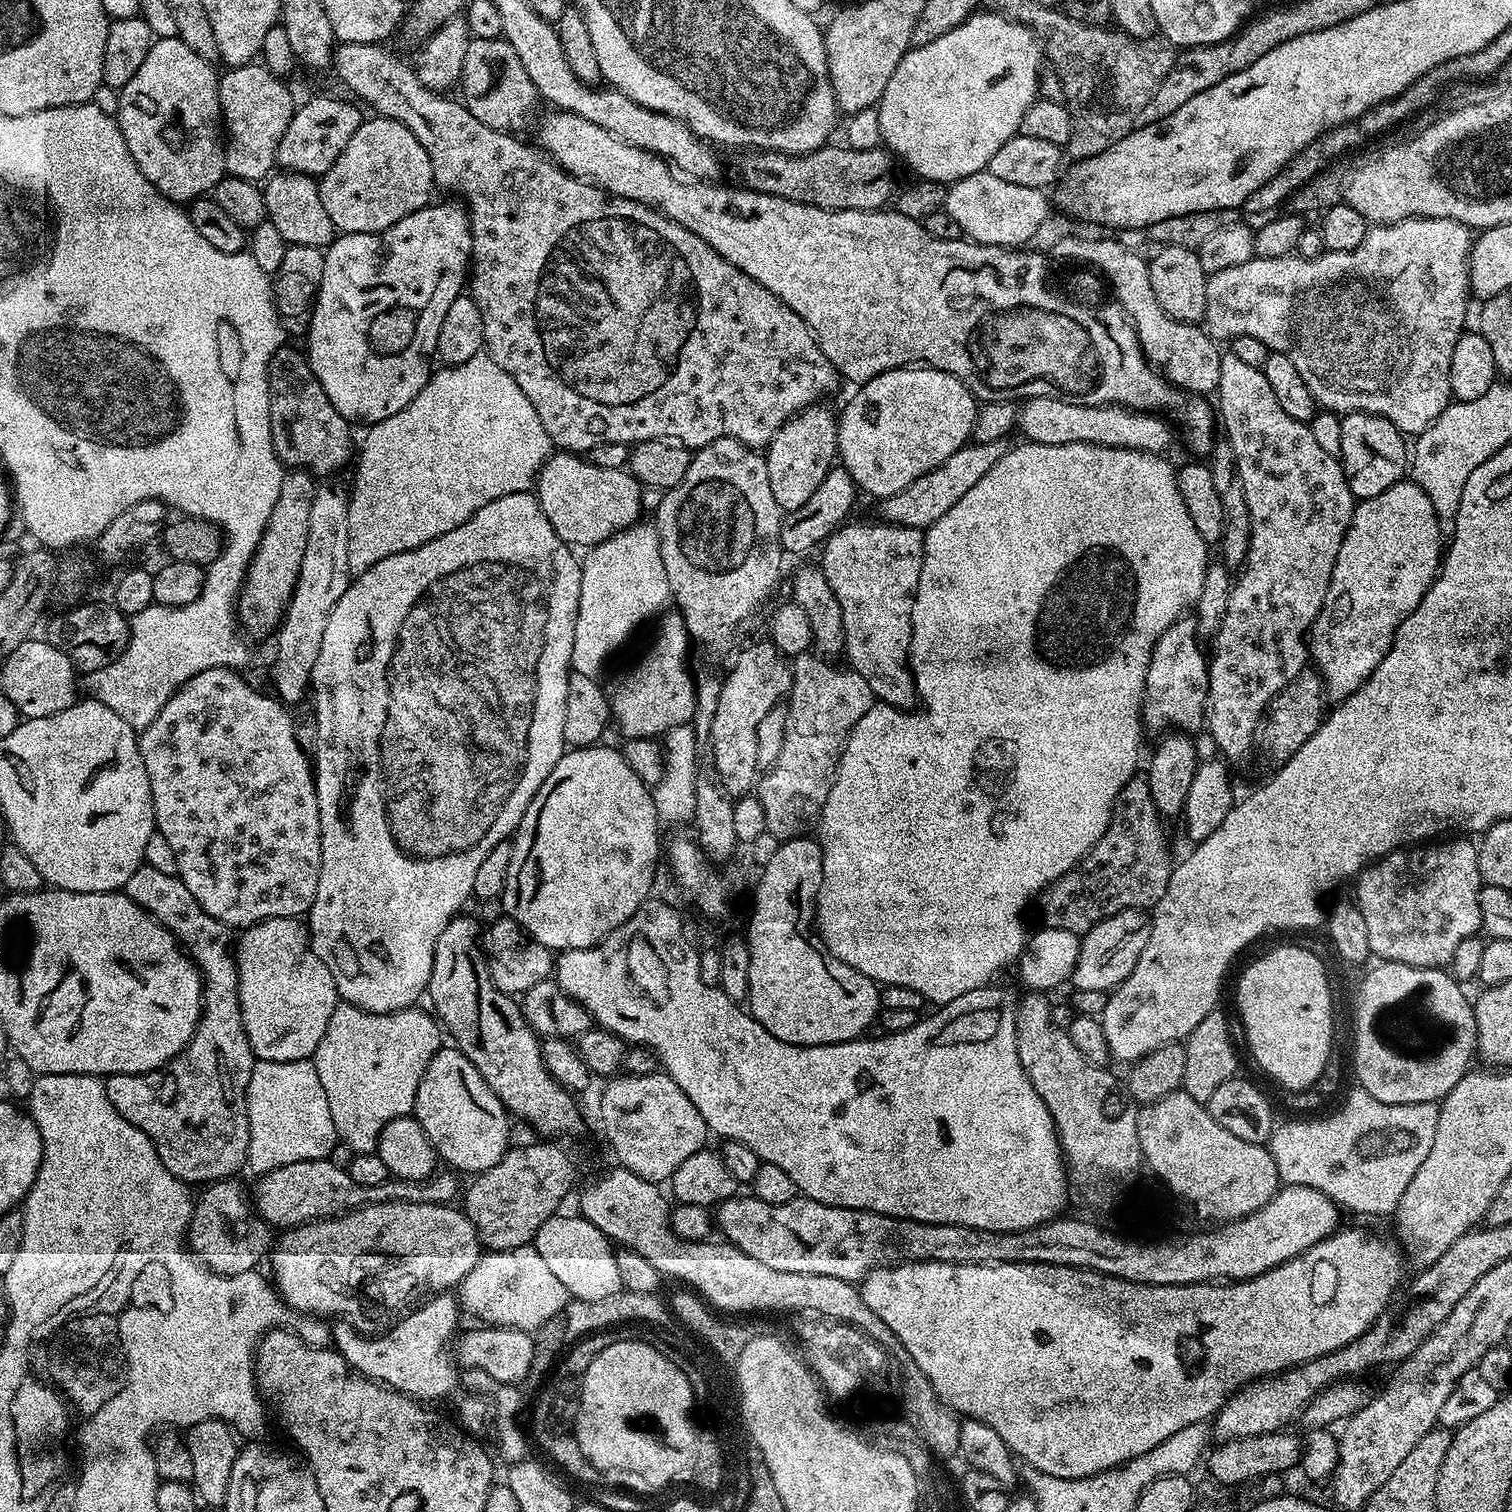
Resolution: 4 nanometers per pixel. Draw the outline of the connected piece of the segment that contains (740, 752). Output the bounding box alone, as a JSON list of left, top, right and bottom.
[707,638,792,798]

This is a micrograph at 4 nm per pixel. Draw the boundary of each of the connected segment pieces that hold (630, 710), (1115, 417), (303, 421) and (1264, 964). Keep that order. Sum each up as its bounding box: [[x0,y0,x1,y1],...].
[[608,610,696,740],[1018,396,1173,454],[268,347,353,478],[1236,944,1334,1092]]

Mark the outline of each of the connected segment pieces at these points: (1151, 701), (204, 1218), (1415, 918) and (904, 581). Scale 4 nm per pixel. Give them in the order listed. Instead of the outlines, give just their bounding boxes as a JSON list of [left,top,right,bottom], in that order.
[[1142,618,1209,734],[186,1178,274,1276],[1354,838,1482,968],[818,519,924,709]]

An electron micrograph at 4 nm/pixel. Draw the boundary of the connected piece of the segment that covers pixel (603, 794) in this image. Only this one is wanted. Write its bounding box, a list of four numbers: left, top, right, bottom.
[502,746,662,950]

